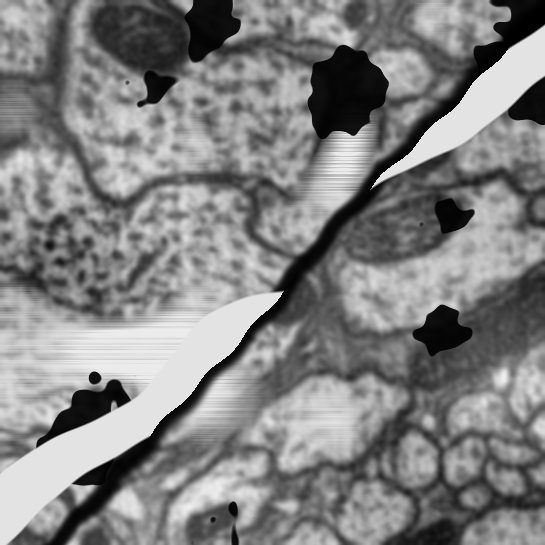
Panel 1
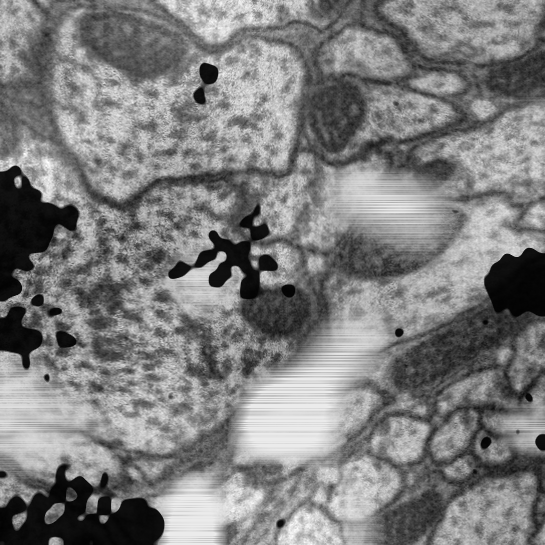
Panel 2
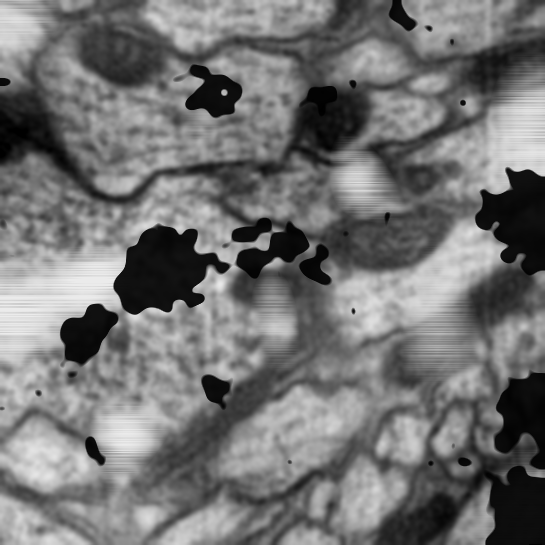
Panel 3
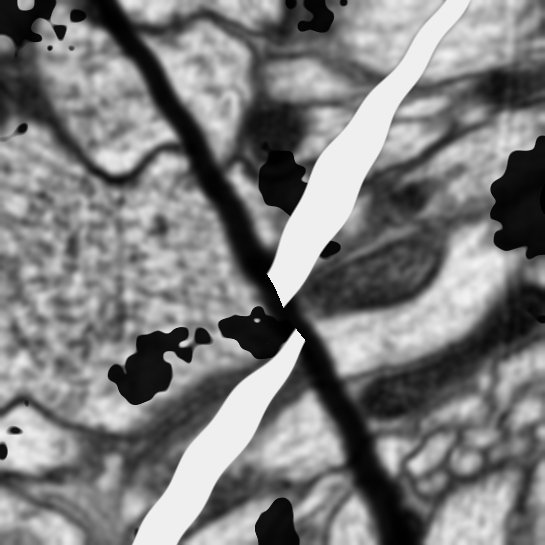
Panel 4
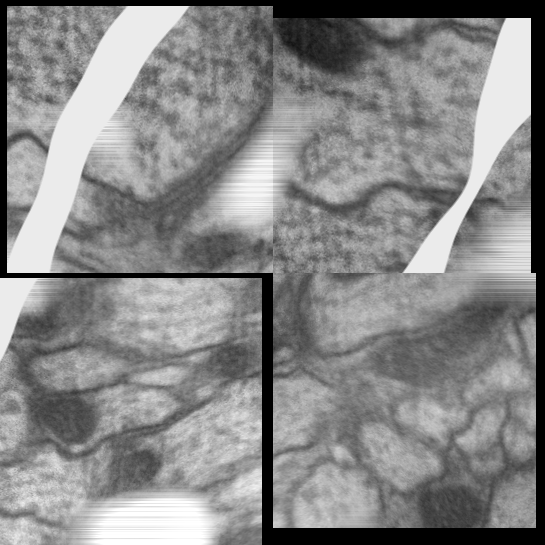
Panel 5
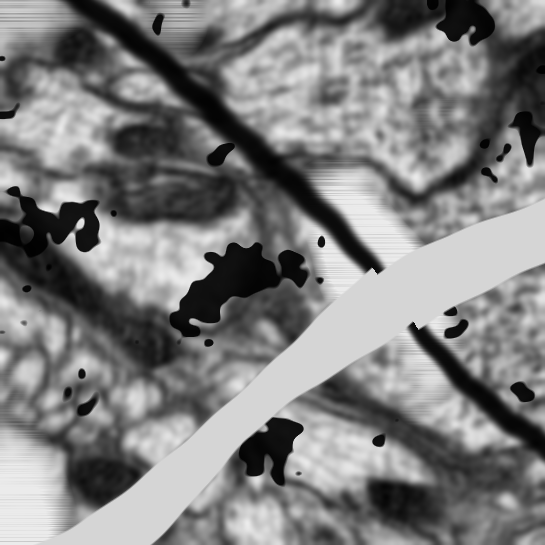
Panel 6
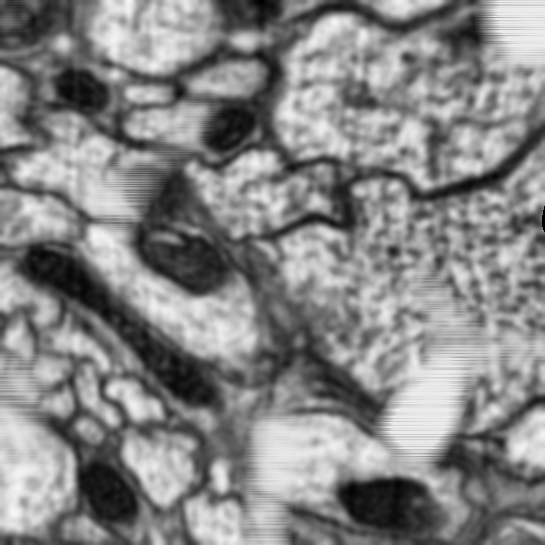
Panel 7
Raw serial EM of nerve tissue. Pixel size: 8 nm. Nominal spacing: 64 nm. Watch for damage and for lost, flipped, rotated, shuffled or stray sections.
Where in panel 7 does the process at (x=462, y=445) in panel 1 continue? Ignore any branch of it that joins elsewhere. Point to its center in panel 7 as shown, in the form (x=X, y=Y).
(x=87, y=384)

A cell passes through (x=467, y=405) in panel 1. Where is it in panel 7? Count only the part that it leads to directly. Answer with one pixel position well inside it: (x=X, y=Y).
(x=69, y=338)

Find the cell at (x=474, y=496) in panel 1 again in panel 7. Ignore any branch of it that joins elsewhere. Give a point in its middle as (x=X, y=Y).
(x=84, y=427)

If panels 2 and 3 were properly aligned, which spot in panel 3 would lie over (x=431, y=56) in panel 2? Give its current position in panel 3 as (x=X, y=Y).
(x=432, y=53)

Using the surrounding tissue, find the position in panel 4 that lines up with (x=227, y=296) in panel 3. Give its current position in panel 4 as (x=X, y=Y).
(x=236, y=276)

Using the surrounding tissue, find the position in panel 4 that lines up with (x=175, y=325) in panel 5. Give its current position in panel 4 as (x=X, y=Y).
(x=398, y=47)

